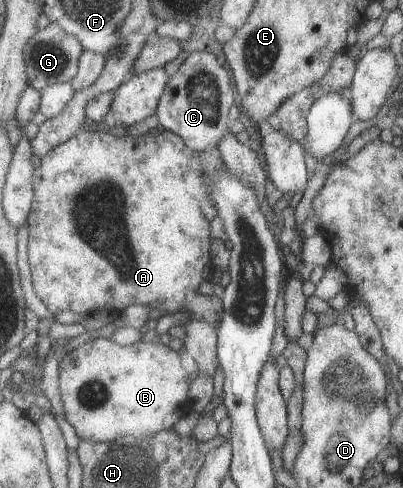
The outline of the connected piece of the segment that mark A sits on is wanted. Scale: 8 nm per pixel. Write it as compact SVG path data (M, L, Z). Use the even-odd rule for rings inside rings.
M82 128L75 136L68 141L57 145L50 153L42 157L40 167L36 168L33 175L35 187L35 200L33 208L29 213L27 221L29 228L28 235L28 261L32 275L33 289L38 298L53 316L60 315L62 311L73 311L78 314L88 314L92 311L104 309L115 315L122 313L130 306L140 304L150 309L164 310L166 314L178 312L188 313L183 324L172 325L166 331L165 340L176 344L179 347L187 339L187 323L193 320L206 322L220 329L225 310L223 301L204 297L198 294L202 285L202 273L206 267L212 266L212 235L210 225L219 217L218 208L215 206L214 198L211 196L211 174L217 170L226 170L227 165L223 160L221 149L216 146L205 152L199 152L186 145L183 137L170 130L164 130L157 136L144 134L143 136L116 136L108 132L92 132L90 129Z

